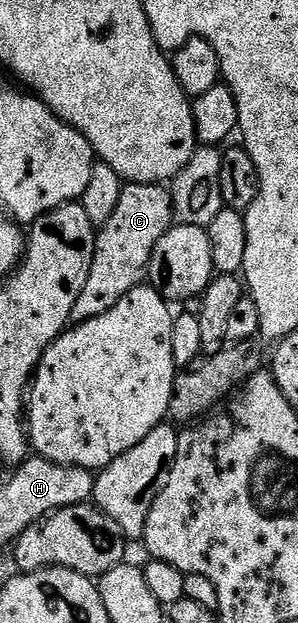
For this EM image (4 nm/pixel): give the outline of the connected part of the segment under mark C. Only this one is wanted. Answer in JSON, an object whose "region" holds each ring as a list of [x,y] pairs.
{"region":[[[133,182],[125,185],[122,196],[118,200],[118,208],[114,208],[114,216],[110,216],[110,220],[106,220],[106,224],[99,227],[94,260],[90,264],[90,276],[86,276],[86,288],[82,288],[82,293],[74,304],[71,321],[73,323],[85,322],[94,316],[102,316],[102,312],[110,312],[110,308],[114,308],[114,304],[118,304],[118,300],[122,300],[126,292],[141,285],[148,272],[154,244],[158,244],[158,240],[162,240],[162,236],[171,230],[173,225],[172,196],[163,185],[151,182]]]}

